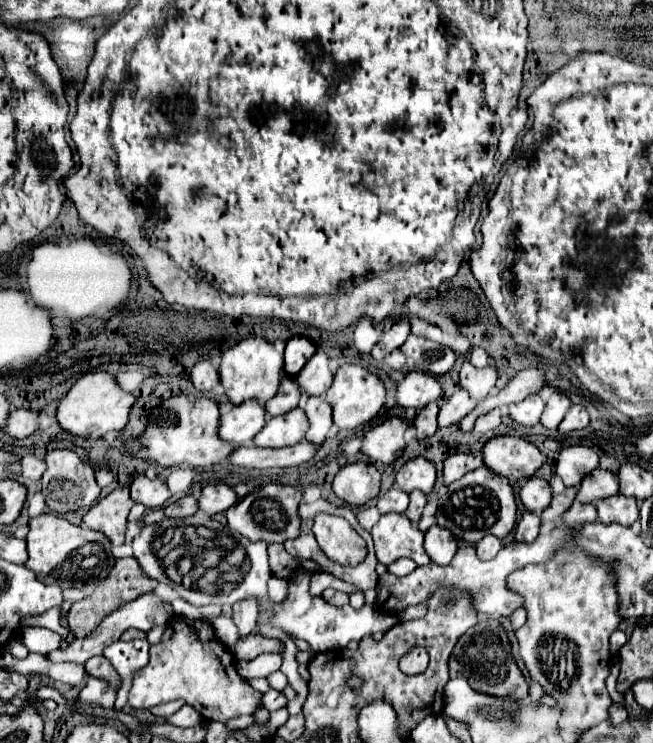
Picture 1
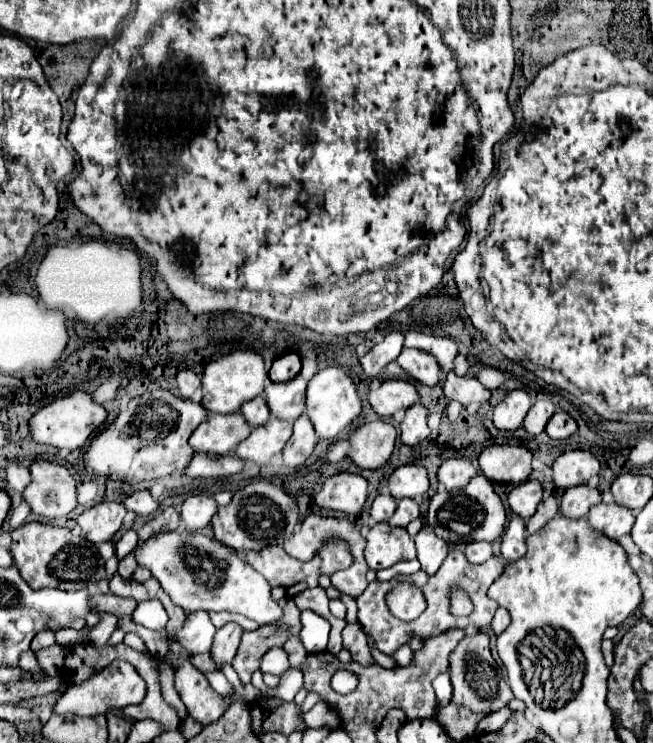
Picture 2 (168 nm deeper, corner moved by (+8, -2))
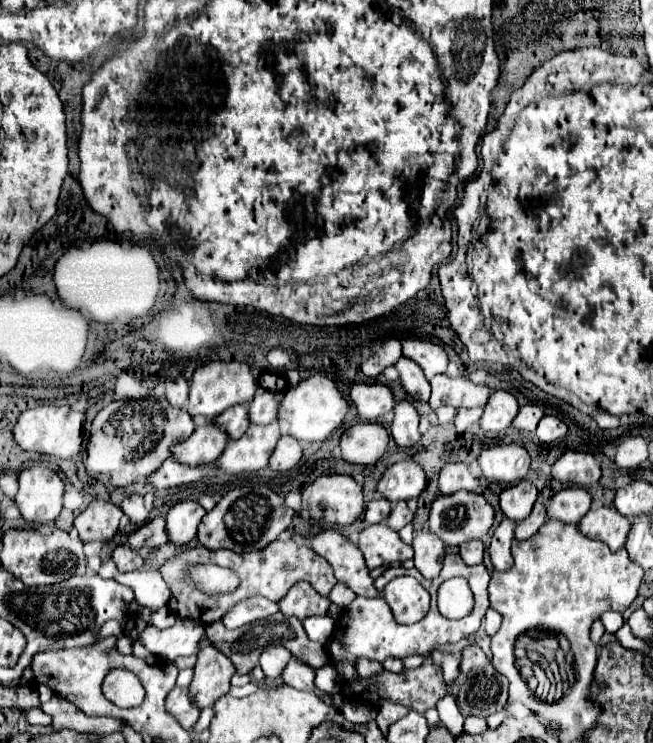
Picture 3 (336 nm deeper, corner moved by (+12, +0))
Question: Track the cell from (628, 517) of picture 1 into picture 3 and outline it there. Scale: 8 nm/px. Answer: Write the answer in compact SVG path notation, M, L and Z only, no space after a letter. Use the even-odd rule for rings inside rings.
M614 507L590 509L578 523L578 529L586 537L606 543L612 551L618 551L624 547L630 527L632 527L630 519L620 515Z

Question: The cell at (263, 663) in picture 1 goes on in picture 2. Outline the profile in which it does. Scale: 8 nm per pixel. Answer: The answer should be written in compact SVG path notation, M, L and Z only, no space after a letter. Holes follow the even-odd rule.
M274 647L272 651L268 651L262 661L260 661L260 671L262 673L274 673L274 675L282 675L284 671L290 669L290 661L288 661L288 653L282 647Z

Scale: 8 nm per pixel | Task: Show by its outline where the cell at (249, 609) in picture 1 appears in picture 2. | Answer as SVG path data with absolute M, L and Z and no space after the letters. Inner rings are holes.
M226 623L222 629L216 631L214 645L212 645L212 659L216 663L216 669L220 669L222 663L232 661L232 657L236 655L242 633L244 633L244 629L236 623Z

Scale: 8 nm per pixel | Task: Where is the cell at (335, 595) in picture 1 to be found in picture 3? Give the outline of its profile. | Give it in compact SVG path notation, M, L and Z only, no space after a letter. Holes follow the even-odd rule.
M298 581L288 595L280 601L280 611L286 617L298 617L300 621L304 621L304 617L312 617L312 615L326 615L330 607L330 599L322 597L320 593L316 593L312 589L312 585Z

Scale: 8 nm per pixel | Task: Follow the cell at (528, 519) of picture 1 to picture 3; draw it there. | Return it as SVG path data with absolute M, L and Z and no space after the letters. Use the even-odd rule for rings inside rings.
M502 519L502 523L494 529L492 541L490 541L490 559L494 565L494 571L506 571L512 567L514 559L510 553L510 545L514 541L514 521Z

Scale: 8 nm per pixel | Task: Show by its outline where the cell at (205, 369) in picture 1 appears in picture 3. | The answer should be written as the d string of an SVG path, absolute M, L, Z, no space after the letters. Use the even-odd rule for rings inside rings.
M172 377L166 381L166 399L174 407L188 403L188 381L184 377Z

